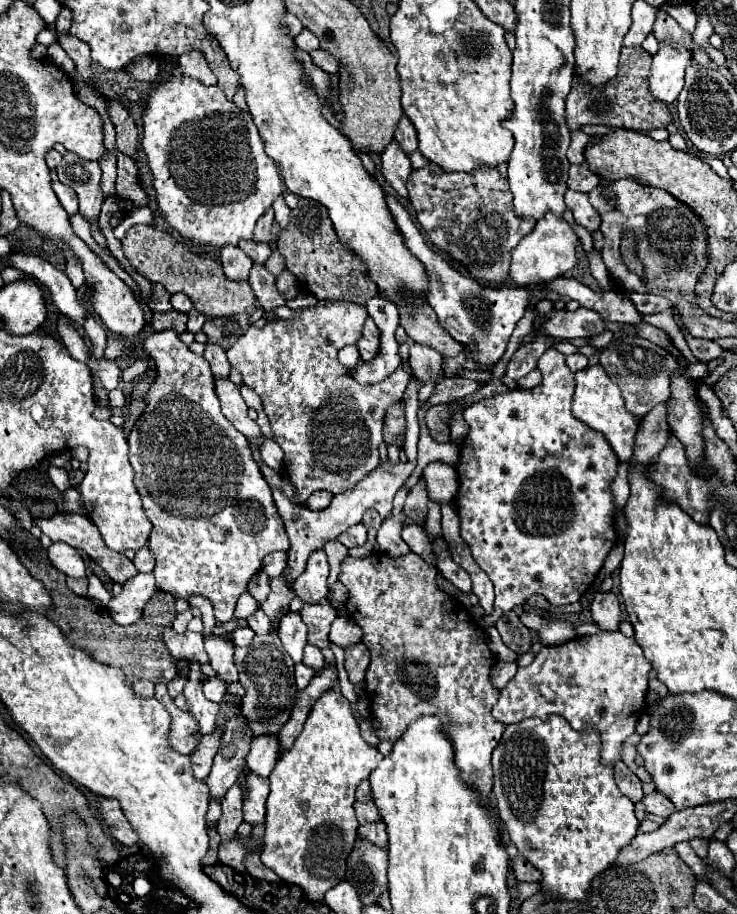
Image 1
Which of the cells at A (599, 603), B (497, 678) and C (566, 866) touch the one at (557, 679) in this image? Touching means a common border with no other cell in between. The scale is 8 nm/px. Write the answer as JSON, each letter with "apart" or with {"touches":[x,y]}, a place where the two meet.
{"A":{"touches":[609,630]},"B":{"touches":[510,678]},"C":{"touches":[571,728]}}

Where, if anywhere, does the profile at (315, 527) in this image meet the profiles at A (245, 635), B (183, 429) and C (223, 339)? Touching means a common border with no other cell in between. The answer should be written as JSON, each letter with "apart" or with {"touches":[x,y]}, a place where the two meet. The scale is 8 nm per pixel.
{"A":"apart","B":{"touches":[281,519]},"C":"apart"}

